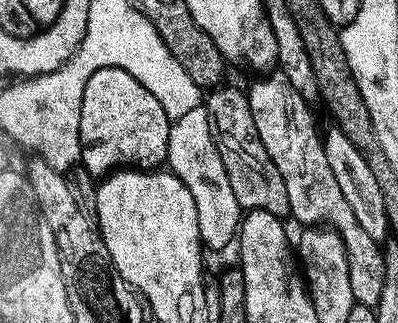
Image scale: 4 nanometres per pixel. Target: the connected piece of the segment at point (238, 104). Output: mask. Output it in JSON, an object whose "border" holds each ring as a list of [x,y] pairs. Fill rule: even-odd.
{"border":[[[226,88],[209,90],[204,97],[204,108],[208,115],[208,131],[220,151],[224,171],[228,171],[228,183],[232,183],[232,195],[236,195],[243,210],[259,209],[285,218],[290,212],[290,204],[288,193],[284,191],[284,179],[280,179],[280,171],[276,171],[268,151],[264,151],[264,143],[260,143],[256,135],[246,93]]]}

